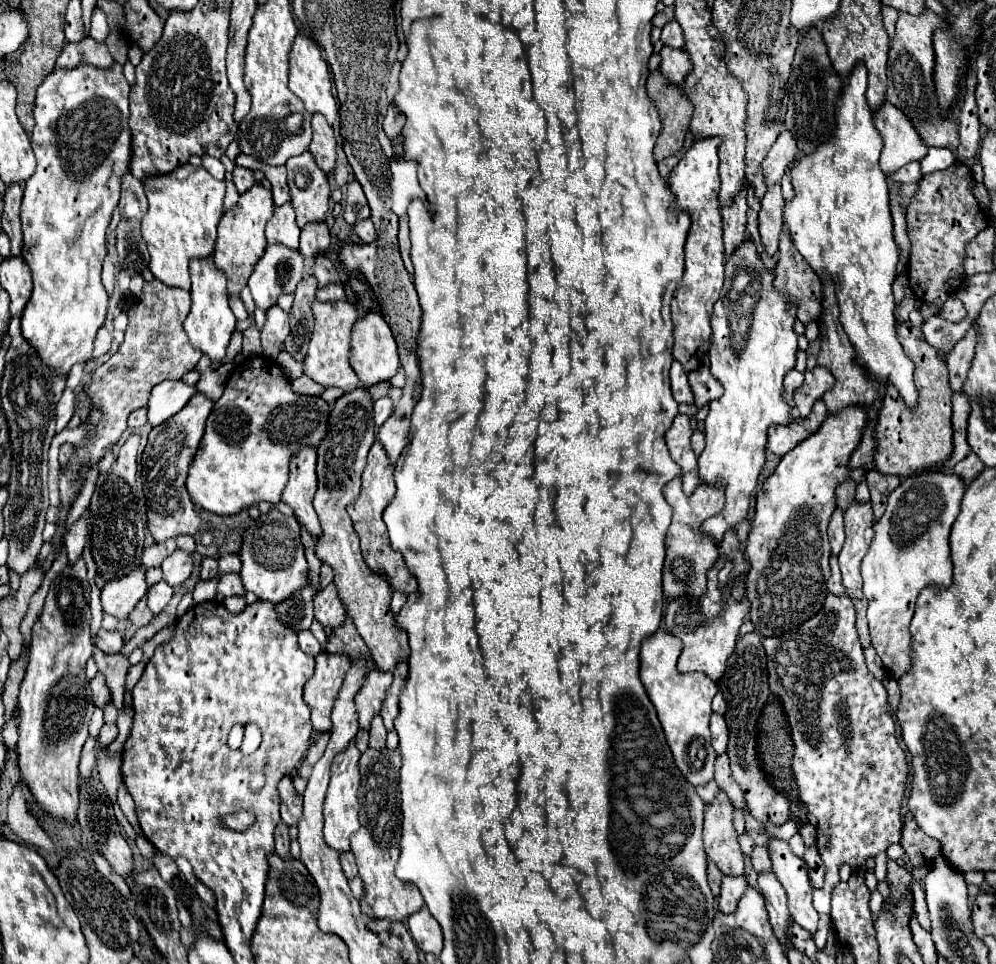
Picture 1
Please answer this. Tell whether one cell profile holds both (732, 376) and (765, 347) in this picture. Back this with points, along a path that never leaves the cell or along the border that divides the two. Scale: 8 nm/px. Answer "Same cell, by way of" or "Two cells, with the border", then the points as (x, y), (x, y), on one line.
Same cell, by way of (741, 376)

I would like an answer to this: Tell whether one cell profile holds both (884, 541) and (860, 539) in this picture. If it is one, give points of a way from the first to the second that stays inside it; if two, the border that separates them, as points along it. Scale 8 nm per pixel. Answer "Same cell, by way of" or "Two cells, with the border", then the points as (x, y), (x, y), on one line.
Two cells, with the border (868, 620), (866, 617), (867, 601), (866, 596), (863, 594), (860, 569), (863, 558), (867, 555), (871, 542), (873, 542), (875, 520)

